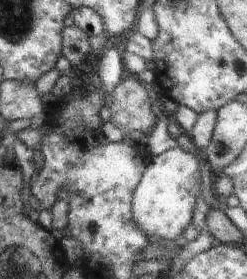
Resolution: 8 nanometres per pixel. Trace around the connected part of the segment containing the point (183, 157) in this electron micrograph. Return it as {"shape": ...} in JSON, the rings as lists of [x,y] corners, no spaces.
{"shape":[[[183,147],[169,149],[153,156],[132,199],[132,219],[141,231],[154,242],[175,240],[191,224],[195,202],[200,195],[199,161]]]}

